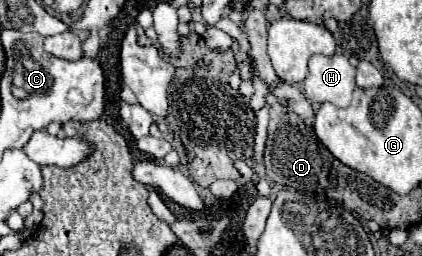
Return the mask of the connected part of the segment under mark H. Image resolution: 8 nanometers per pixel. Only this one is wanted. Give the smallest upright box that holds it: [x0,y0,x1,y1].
[304,56,354,108]

